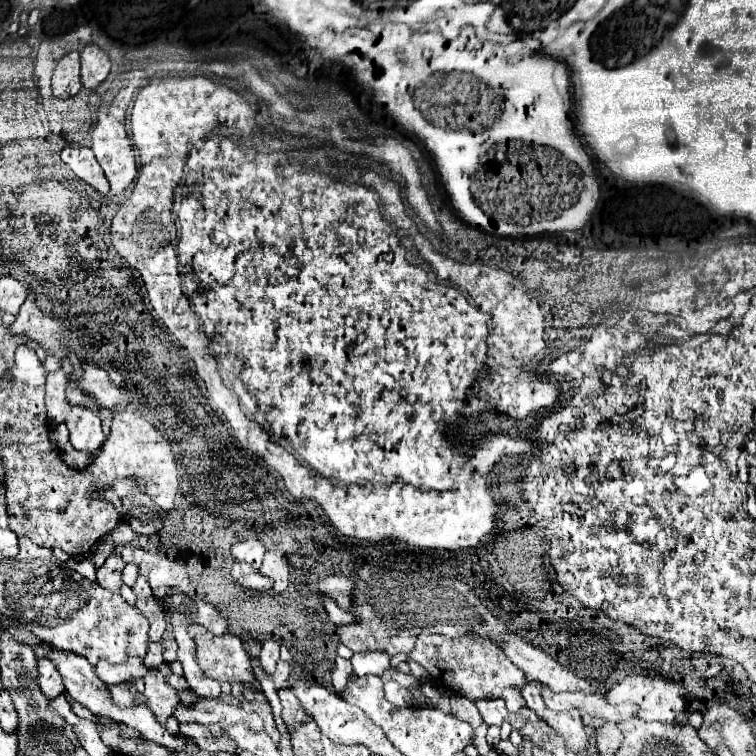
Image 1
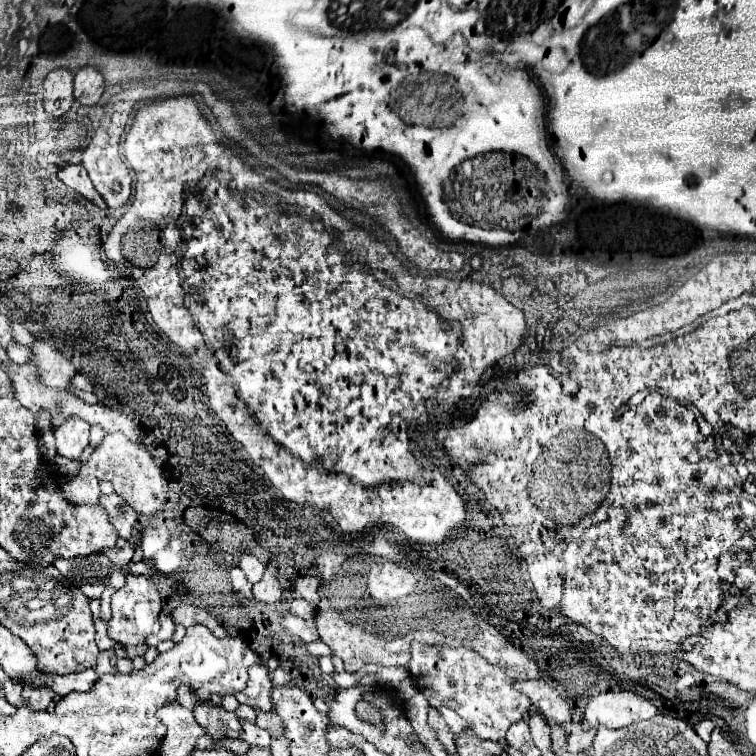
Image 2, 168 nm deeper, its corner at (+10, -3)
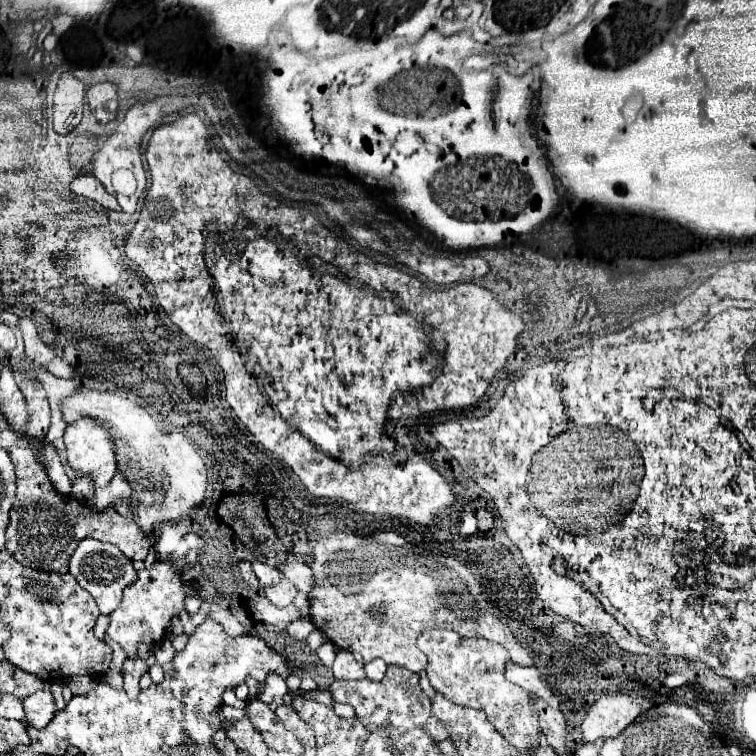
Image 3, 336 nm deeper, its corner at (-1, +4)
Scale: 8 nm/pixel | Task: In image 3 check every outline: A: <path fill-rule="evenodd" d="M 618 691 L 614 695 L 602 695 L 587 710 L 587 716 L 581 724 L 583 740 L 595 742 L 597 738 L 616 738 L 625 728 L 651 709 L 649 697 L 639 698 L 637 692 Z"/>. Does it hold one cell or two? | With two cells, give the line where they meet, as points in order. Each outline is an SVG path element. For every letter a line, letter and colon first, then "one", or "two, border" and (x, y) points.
A: one

